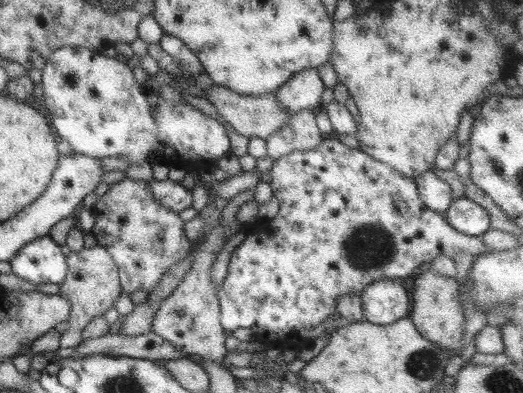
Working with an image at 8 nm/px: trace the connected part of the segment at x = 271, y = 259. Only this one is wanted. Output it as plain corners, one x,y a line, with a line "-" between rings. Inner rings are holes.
323,139
321,144
314,149
308,151
296,150
290,152
278,160
274,160
274,165
270,169
270,177
274,196
280,202
280,211
274,219
264,220
256,219
254,223
247,225
246,239
234,249
227,265
227,276
225,280
217,287
218,291
218,304
220,304
220,321
222,327
228,331
235,329
251,329
254,333
254,340
265,341
267,344
284,343
284,347
292,347
298,349
302,343
312,341
317,337
327,337
334,333
338,327
329,326
326,324
329,317
335,315
336,302
338,296
345,294
358,294
370,285
373,281
379,279
399,279
400,277
408,277
412,275
412,271
422,265
422,263
431,262
438,254
446,254
451,258
460,252
468,252
472,255
480,255
484,252
492,252
484,246
482,237
464,235
451,227
447,221
444,213
437,213
431,211
420,198
418,187
414,184
413,178
402,176
398,171
394,171
390,166
378,161
360,151
359,148
350,148
340,139

